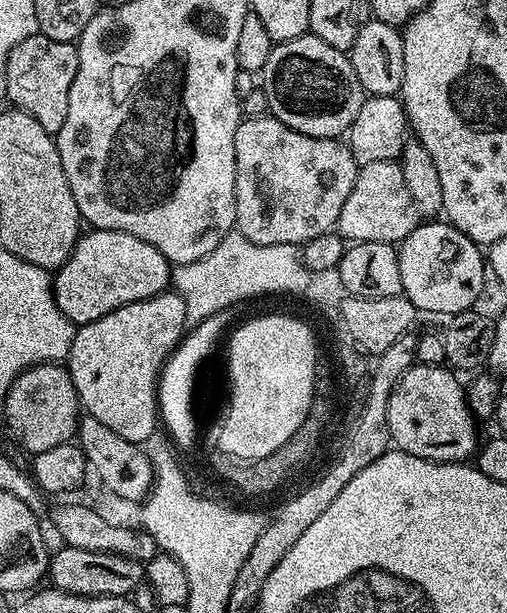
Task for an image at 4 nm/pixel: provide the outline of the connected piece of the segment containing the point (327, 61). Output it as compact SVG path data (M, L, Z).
M311 35L273 44L263 77L268 113L302 135L339 138L347 134L366 100L362 83L354 75L351 56Z

